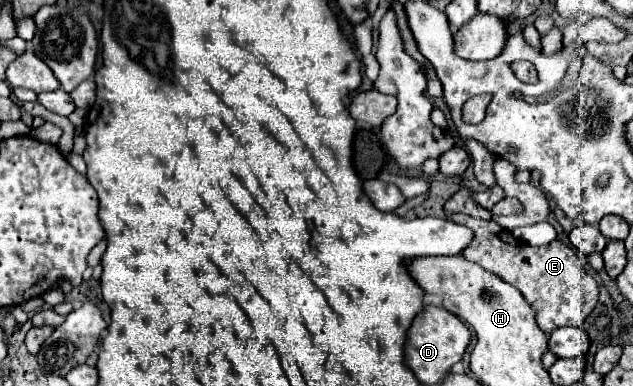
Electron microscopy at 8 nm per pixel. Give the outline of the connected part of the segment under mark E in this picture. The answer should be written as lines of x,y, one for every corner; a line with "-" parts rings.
452,214
450,218
456,224
464,224
474,230
474,240
462,252
464,258
480,264
484,270
498,274
502,280
518,288
526,302
534,308
538,328
544,334
550,334
562,326
572,326
578,320
584,322
584,318
594,310
598,302
598,284
588,272
586,262
578,258
576,252
564,242
554,240
548,246
534,248
516,240
494,220
478,220
466,214

